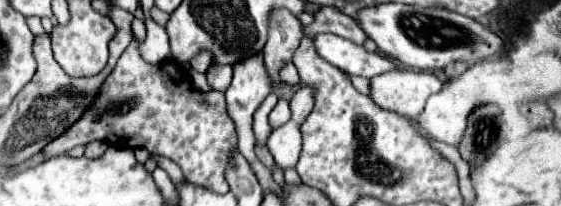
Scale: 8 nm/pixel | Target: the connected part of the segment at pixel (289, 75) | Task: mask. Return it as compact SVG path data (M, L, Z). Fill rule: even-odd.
M285 63L285 65L279 69L279 77L281 77L285 83L289 83L289 85L299 85L299 83L301 83L301 79L299 79L297 69L295 69L293 63Z

